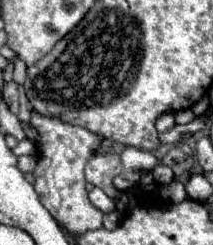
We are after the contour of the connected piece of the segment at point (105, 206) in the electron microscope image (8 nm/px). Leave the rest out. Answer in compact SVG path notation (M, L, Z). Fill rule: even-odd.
M93 187L93 189L89 191L89 199L91 199L91 203L93 203L99 211L109 213L109 197L107 197L99 187Z

